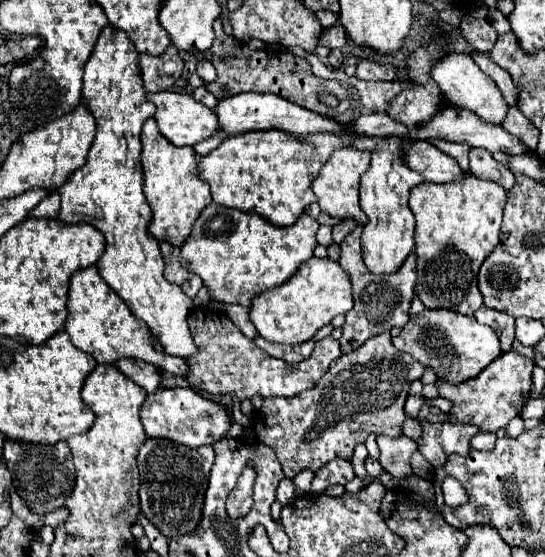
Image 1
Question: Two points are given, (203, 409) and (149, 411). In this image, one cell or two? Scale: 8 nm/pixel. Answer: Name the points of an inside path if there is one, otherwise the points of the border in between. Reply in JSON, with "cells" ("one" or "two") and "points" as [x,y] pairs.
{"cells":"one","points":[[166,412]]}

